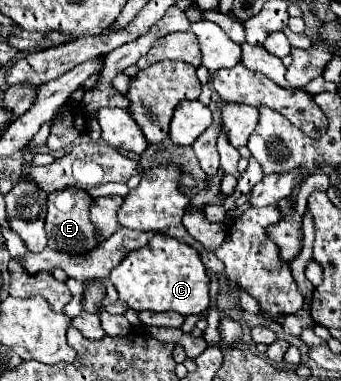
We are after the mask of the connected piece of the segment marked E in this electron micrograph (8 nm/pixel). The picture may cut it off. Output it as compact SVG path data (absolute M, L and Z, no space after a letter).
M62 189L48 195L48 215L46 215L46 233L48 233L48 247L70 255L86 255L100 245L98 227L90 221L90 209L94 205L94 197L80 189Z

